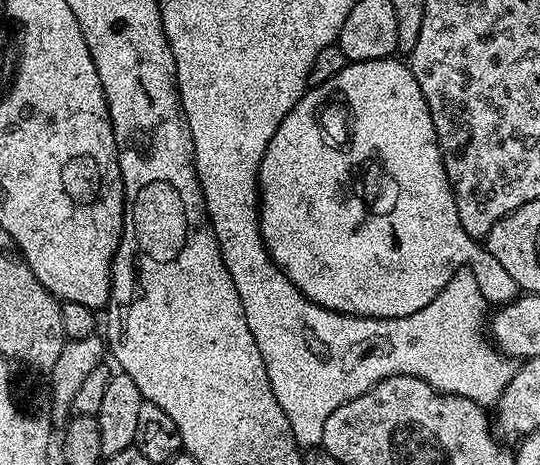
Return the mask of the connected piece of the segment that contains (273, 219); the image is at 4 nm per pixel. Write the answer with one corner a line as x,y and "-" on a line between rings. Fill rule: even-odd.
390,56
383,57
382,59
374,59
373,61
353,61
349,63
345,69
338,71
338,75
334,75
334,79
326,79
326,83
305,91
298,99
298,103
294,103
290,115
286,115
286,119
282,119
282,123
278,123
278,131
274,131
274,139
270,139
270,147
266,147
266,151
260,160
258,188
260,190
260,230
262,231
264,246
267,247
268,254
272,256
276,266
287,275
290,283
294,283
294,287
298,287
298,291
302,291
302,295
306,295
311,301
318,303
322,307
326,307
330,311
349,313
355,317
405,317
406,315
414,315
414,311
422,311
422,307
426,307
426,303
430,303
430,299
434,299
438,295
438,291
442,291
442,287
446,287
446,283
450,283
450,279
454,274
463,268
468,268
471,274
474,275
474,279
477,280
478,291
481,291
484,301
494,307
507,305
510,301
508,292
513,292
516,289
514,279
507,274
507,270
503,268
502,263
490,253
483,242
466,234
466,231
462,231
462,219
458,219
458,207
454,203
450,179
446,175
442,151
440,150
440,144
434,131
434,119
430,115
430,107
422,95
422,87
418,87
418,79
414,79
411,68
405,62
403,65
402,62
396,60
397,58
395,56

